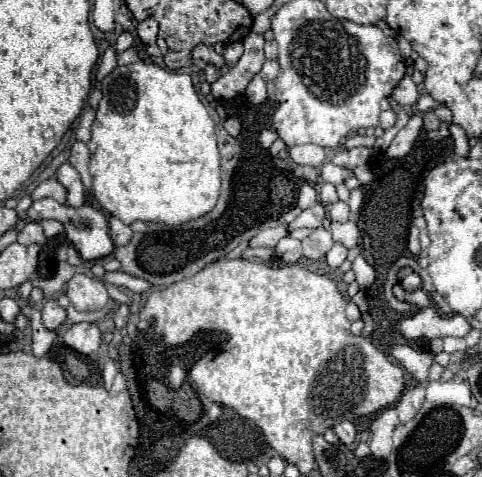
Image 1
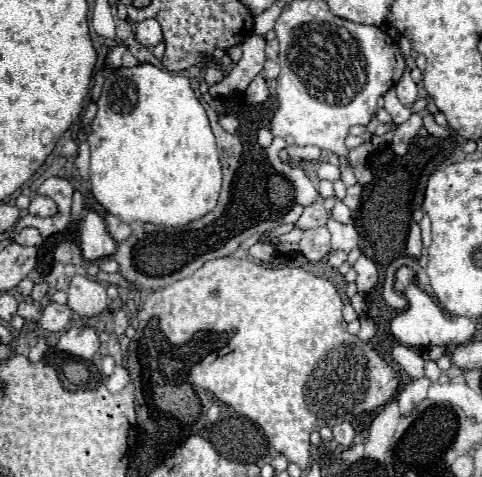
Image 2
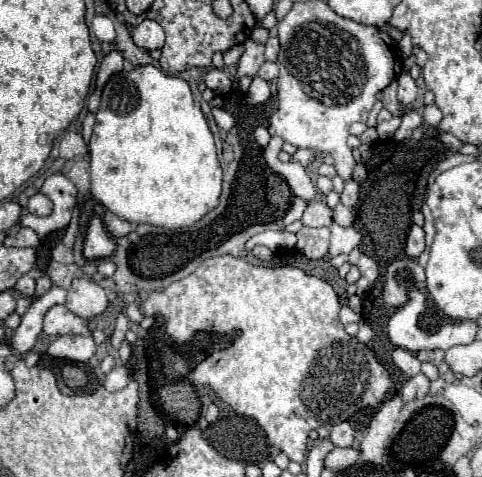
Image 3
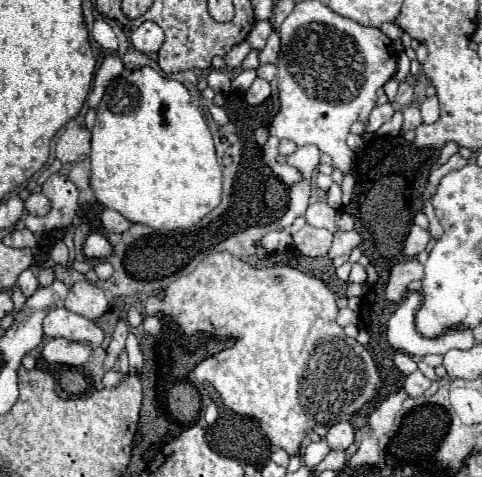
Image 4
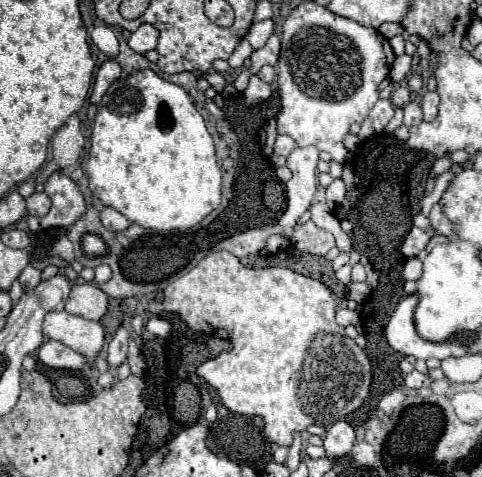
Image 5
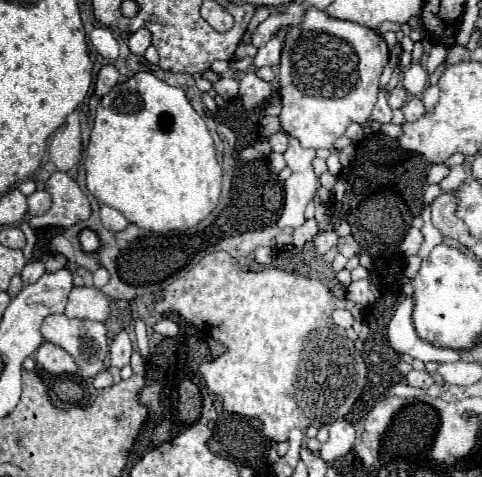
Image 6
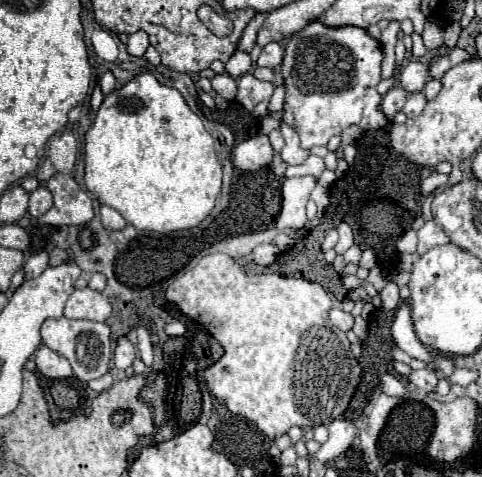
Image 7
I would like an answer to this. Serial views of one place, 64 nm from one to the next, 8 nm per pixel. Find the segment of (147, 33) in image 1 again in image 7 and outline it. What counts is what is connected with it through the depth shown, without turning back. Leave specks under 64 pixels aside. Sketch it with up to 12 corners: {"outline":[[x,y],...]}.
{"outline":[[130,34],[126,48],[132,56],[144,56],[148,34]]}

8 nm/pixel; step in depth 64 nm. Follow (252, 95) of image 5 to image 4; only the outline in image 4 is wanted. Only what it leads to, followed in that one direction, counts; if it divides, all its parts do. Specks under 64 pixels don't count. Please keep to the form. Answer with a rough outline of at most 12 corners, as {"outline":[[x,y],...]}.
{"outline":[[256,78],[246,92],[249,105],[259,105],[271,95],[266,80]]}

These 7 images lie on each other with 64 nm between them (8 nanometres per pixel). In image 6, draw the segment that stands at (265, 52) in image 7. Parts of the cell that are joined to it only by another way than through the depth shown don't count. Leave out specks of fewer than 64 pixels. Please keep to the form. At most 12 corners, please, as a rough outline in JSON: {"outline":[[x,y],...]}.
{"outline":[[268,40],[252,58],[254,68],[278,66],[282,40]]}

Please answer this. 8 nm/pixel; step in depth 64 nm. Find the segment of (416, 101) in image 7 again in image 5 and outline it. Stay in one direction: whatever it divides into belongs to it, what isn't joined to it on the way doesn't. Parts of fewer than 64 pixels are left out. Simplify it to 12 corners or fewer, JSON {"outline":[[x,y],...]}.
{"outline":[[418,102],[404,106],[404,126],[422,122],[422,108]]}

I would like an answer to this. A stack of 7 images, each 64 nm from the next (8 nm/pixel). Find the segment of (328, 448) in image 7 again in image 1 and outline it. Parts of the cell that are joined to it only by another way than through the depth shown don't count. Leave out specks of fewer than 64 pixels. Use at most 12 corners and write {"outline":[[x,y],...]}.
{"outline":[[352,422],[336,424],[334,432],[346,446],[356,440]]}

